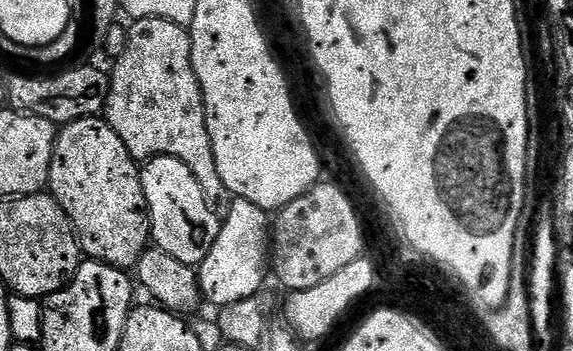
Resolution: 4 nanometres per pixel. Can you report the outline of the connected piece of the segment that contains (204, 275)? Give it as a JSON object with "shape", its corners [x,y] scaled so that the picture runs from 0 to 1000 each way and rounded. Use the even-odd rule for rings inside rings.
{"shape":[[[408,561],[403,598],[387,618],[386,650],[375,698],[368,701],[361,735],[346,761],[346,786],[349,792],[351,838],[356,858],[375,869],[375,877],[403,869],[414,858],[435,852],[457,829],[459,769],[466,764],[469,735],[469,681],[473,672],[473,632],[468,607],[455,590],[445,587],[442,575],[429,567]]]}

